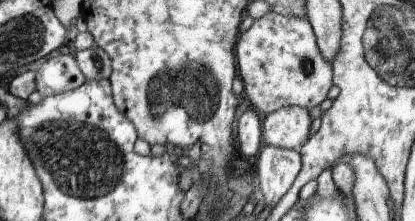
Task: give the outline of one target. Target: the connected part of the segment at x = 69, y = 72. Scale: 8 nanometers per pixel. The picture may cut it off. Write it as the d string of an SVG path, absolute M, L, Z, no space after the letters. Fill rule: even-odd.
M70 54L50 58L41 64L34 80L36 91L44 97L76 90L87 81L77 60Z

